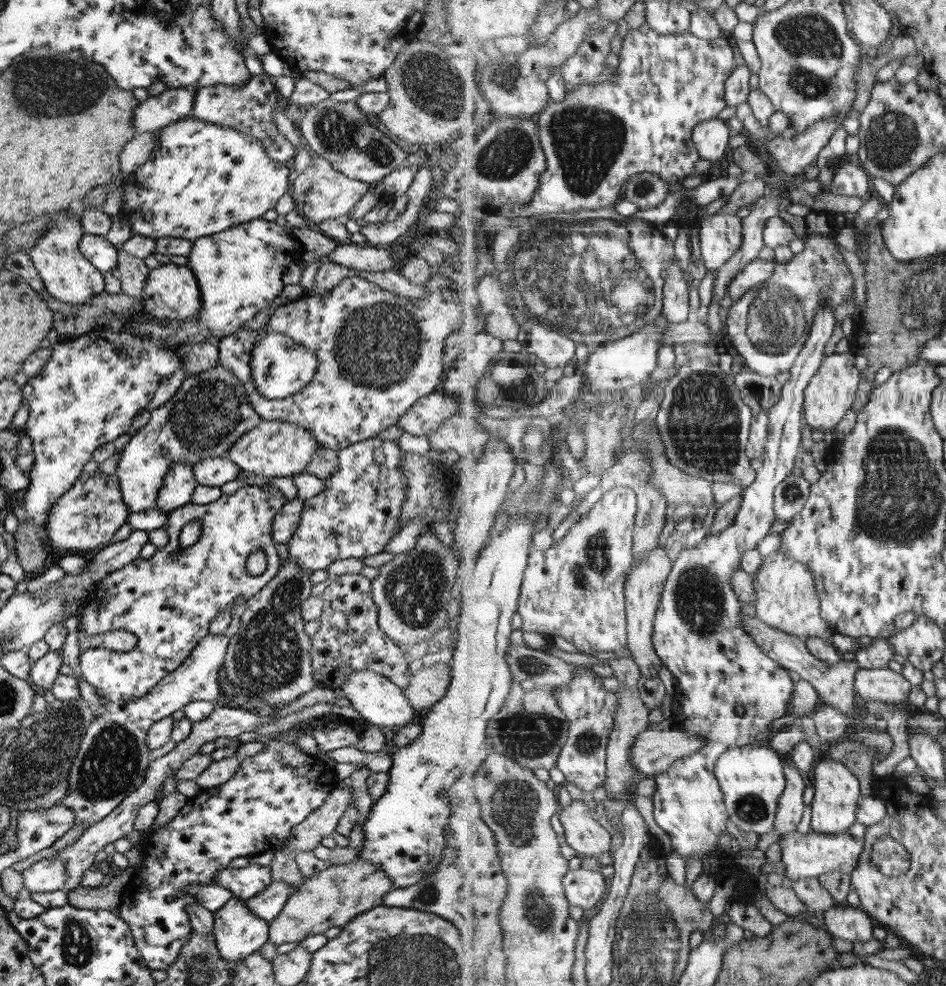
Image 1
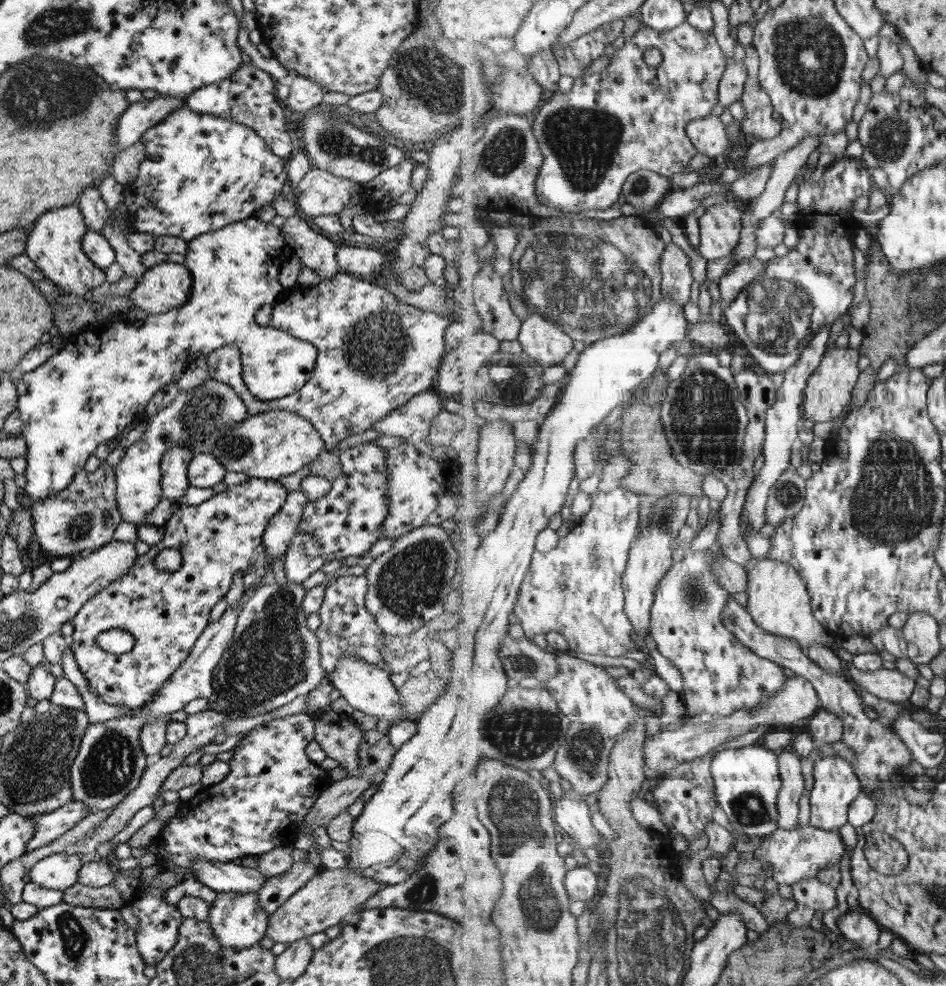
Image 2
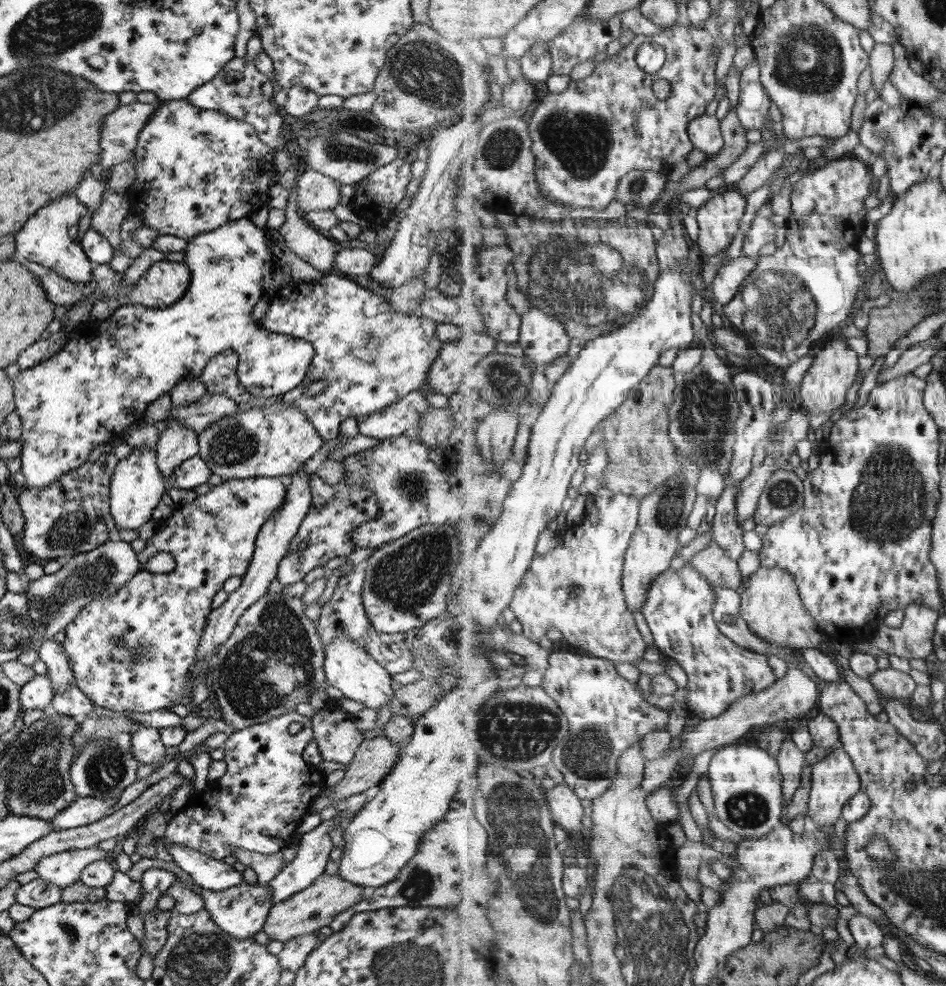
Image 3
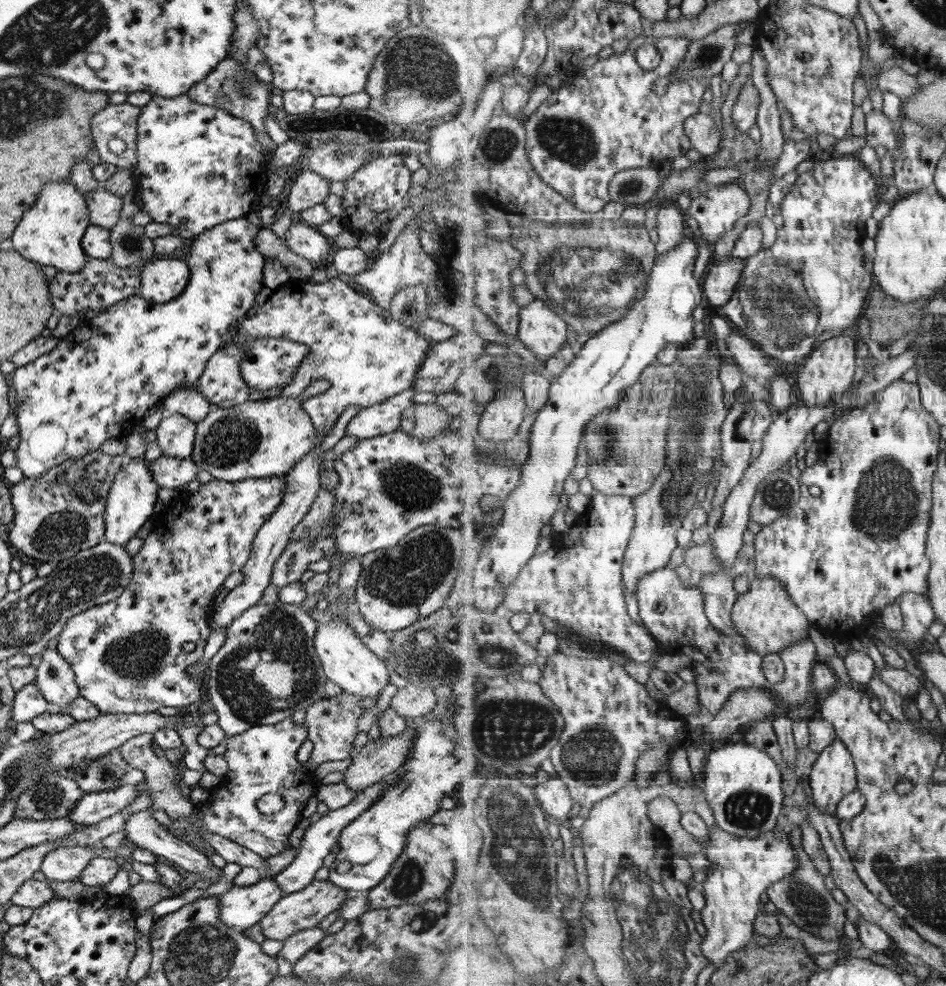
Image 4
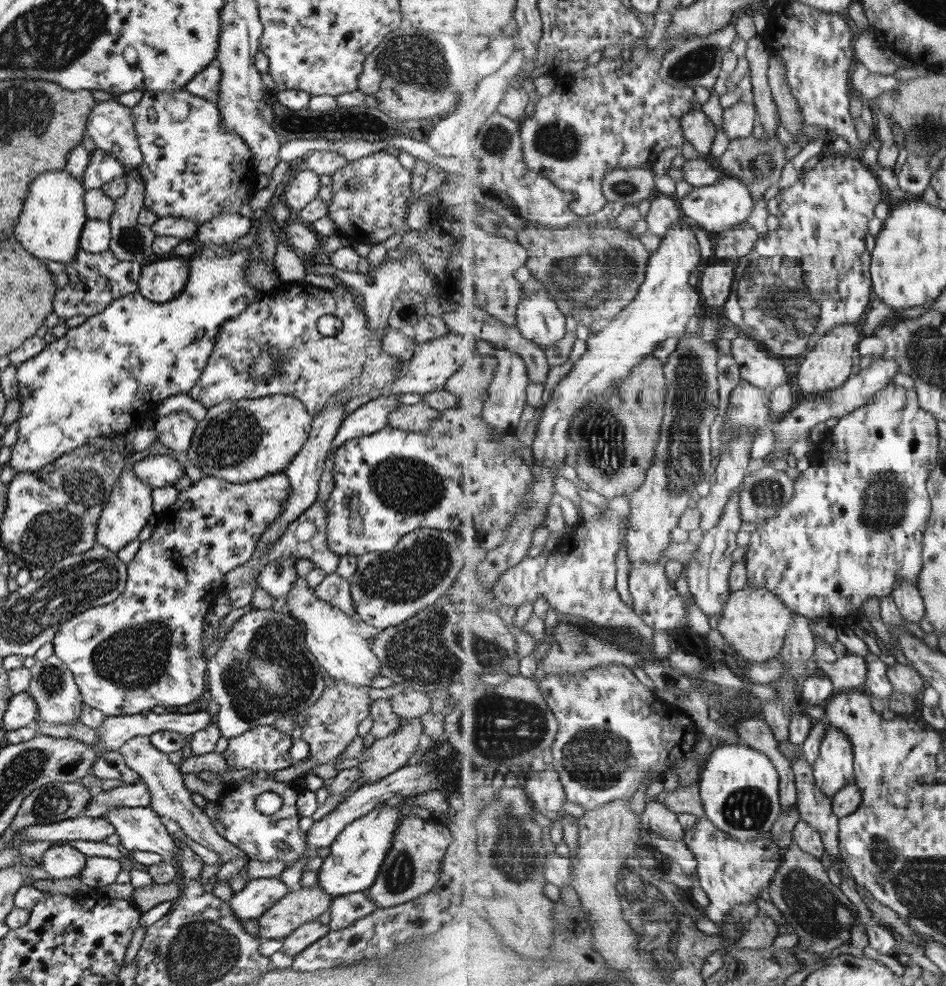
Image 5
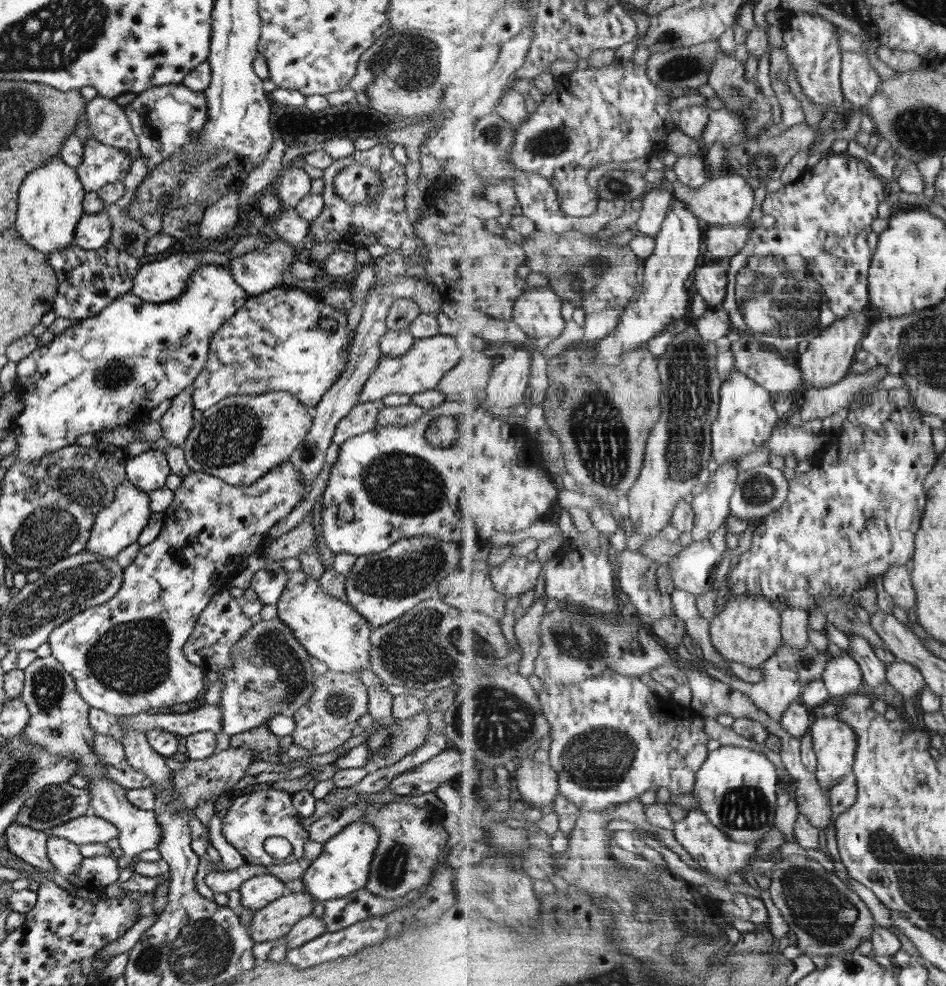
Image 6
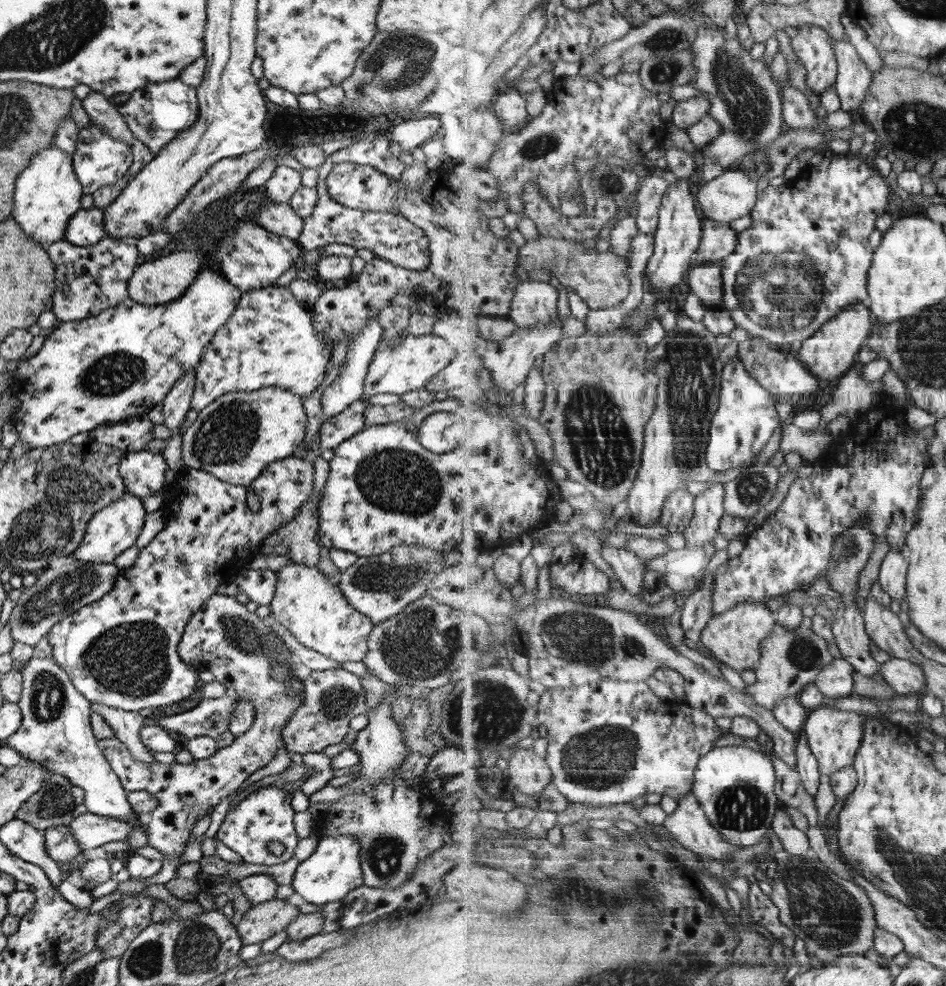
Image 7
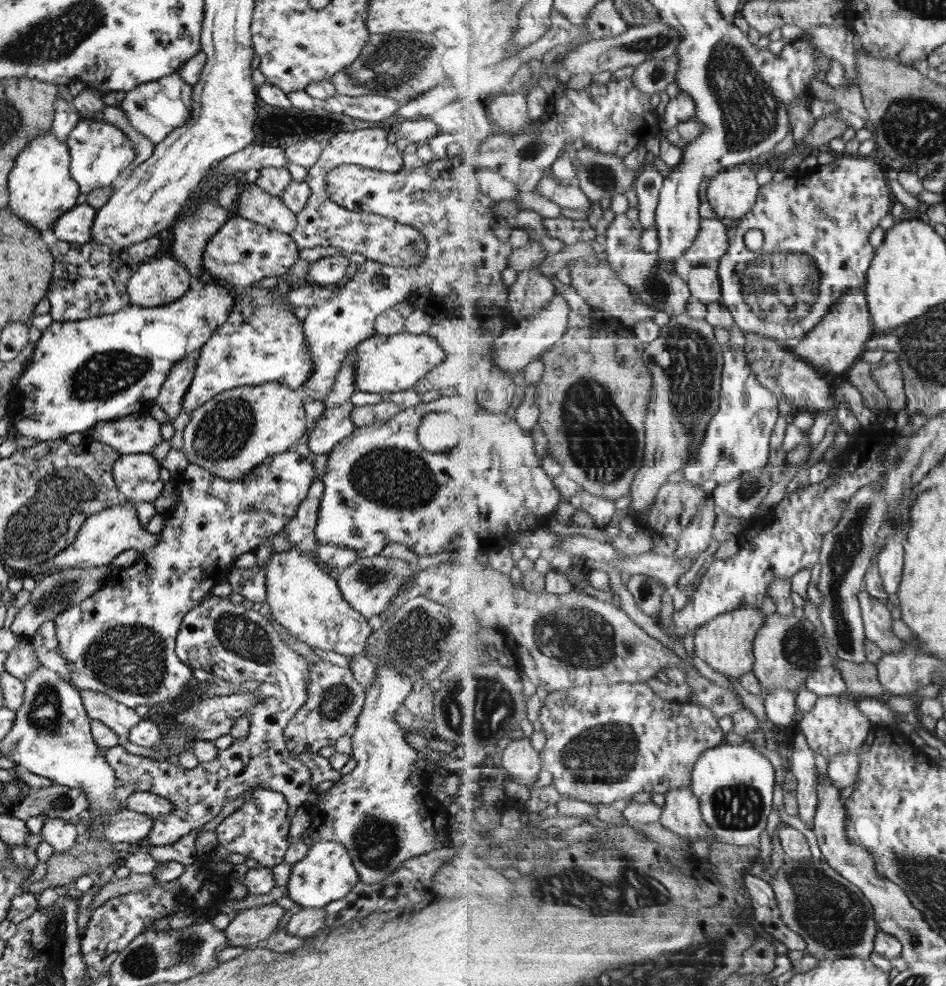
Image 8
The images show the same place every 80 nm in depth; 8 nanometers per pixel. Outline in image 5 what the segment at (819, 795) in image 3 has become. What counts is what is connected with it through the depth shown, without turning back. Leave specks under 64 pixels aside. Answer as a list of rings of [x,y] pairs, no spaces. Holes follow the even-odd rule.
[[[831,724],[822,743],[814,775],[818,788],[832,800],[839,790],[855,783],[854,748],[850,737]]]

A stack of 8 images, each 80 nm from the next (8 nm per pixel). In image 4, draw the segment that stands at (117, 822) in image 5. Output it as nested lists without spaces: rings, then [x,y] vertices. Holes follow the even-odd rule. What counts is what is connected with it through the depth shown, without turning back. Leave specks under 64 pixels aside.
[[[150,809],[145,810],[144,814],[141,812],[137,814],[131,813],[127,817],[127,820],[125,820],[123,831],[125,831],[124,844],[131,842],[131,844],[138,846],[138,848],[144,848],[156,856],[164,856],[169,862],[177,864],[177,866],[180,866],[186,872],[200,874],[201,879],[209,880],[211,884],[215,884],[221,875],[221,868],[212,865],[205,855],[202,855],[199,851],[195,851],[193,847],[189,847],[189,845],[176,836],[171,836],[166,828],[158,824],[157,820],[151,815]]]

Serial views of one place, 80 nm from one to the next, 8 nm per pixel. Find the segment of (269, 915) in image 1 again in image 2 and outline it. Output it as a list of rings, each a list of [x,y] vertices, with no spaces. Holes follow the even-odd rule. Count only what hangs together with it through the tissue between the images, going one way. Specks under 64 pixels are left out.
[[[313,838],[311,840],[312,846],[306,850],[307,858],[304,861],[292,861],[283,874],[266,878],[259,888],[258,901],[267,916],[323,868],[318,858],[324,848]]]

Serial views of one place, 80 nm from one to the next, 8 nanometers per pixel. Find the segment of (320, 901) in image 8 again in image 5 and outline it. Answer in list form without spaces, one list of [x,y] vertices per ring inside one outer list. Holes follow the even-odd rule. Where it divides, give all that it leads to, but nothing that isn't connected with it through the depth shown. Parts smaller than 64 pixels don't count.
[[[418,794],[412,796],[401,796],[389,800],[386,804],[379,805],[379,809],[375,811],[370,810],[367,814],[356,818],[349,825],[345,826],[339,835],[335,837],[335,840],[330,842],[329,854],[324,858],[324,861],[317,869],[317,882],[327,894],[333,897],[343,896],[352,892],[365,891],[369,888],[369,885],[375,880],[377,870],[379,870],[380,862],[383,860],[387,849],[390,847],[391,839],[395,834],[395,828],[401,820],[400,816],[403,813],[416,812],[416,809],[409,803],[403,802],[404,797],[415,797]]]

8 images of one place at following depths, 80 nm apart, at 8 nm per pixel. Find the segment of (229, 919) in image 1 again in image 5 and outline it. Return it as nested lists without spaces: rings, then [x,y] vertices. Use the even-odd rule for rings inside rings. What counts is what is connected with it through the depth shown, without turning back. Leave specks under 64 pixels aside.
[[[278,878],[249,879],[227,901],[232,915],[241,922],[261,916],[276,900],[289,891]]]

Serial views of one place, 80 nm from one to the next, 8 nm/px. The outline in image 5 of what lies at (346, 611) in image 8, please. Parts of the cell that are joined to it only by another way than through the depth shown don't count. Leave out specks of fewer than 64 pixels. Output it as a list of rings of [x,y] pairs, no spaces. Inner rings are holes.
[[[298,576],[286,592],[285,600],[288,614],[302,626],[307,650],[324,672],[331,679],[341,680],[355,688],[373,688],[371,682],[380,674],[379,661],[372,653],[368,640],[359,635],[356,614],[344,614],[328,602],[321,601],[307,586],[306,579]]]

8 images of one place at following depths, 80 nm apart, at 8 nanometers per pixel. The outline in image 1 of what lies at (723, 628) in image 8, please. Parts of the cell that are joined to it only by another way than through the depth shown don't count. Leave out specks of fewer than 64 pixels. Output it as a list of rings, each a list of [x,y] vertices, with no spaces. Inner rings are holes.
[[[776,550],[763,558],[754,576],[756,616],[765,624],[807,639],[819,637],[831,641],[833,631],[820,615],[820,598],[815,588],[812,570],[802,562]]]

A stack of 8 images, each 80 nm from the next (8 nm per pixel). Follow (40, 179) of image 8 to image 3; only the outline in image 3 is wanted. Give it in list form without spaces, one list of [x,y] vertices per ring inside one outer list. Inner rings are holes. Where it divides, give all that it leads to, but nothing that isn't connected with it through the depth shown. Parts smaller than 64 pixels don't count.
[[[73,192],[55,197],[53,202],[43,205],[43,208],[31,214],[15,233],[15,257],[35,262],[73,284],[87,284],[93,278],[93,263],[83,253],[80,242],[88,229],[90,229],[90,212],[77,200]]]

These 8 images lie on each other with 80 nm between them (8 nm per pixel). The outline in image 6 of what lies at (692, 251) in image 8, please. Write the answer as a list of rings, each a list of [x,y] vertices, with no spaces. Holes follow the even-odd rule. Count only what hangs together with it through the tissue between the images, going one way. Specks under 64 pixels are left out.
[[[745,224],[717,228],[710,226],[706,230],[706,245],[703,247],[702,256],[719,258],[726,262],[729,258],[737,256],[751,238],[753,230],[748,229]]]

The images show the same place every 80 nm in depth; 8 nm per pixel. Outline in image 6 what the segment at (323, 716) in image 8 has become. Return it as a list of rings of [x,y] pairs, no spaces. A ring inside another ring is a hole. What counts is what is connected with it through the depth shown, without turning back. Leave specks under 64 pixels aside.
[[[327,669],[314,678],[311,698],[292,715],[295,728],[289,736],[297,747],[319,756],[335,750],[351,737],[356,721],[367,712],[368,699],[367,688],[352,674]]]

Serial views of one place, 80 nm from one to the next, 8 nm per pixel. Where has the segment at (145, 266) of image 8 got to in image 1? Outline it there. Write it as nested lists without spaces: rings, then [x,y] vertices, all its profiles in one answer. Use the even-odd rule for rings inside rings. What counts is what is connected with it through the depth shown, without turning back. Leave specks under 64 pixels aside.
[[[163,264],[148,270],[147,280],[141,290],[142,311],[157,319],[194,321],[200,309],[199,287],[189,268],[175,264]]]

